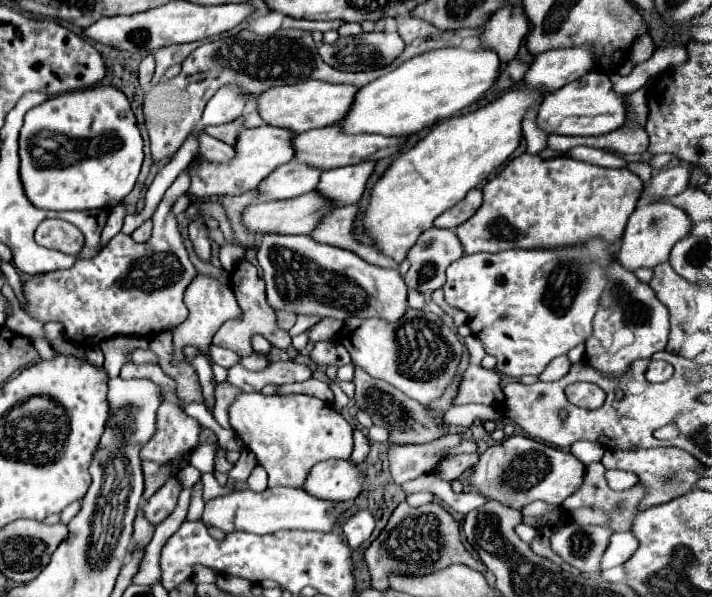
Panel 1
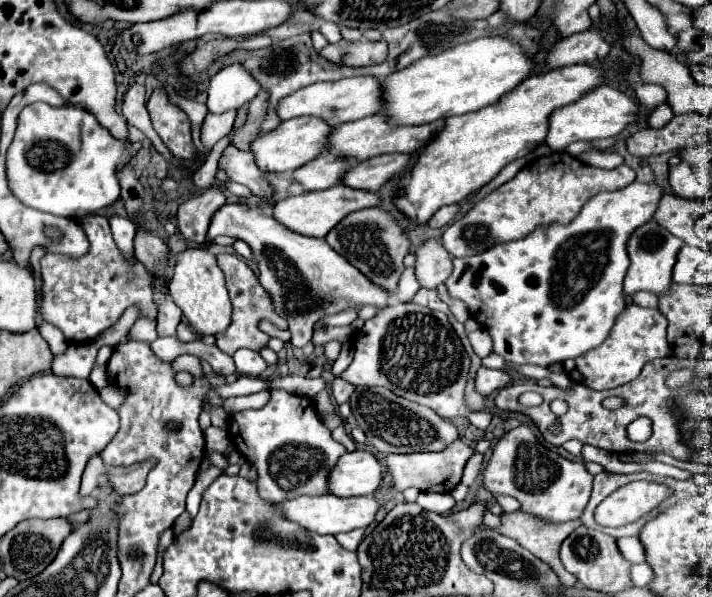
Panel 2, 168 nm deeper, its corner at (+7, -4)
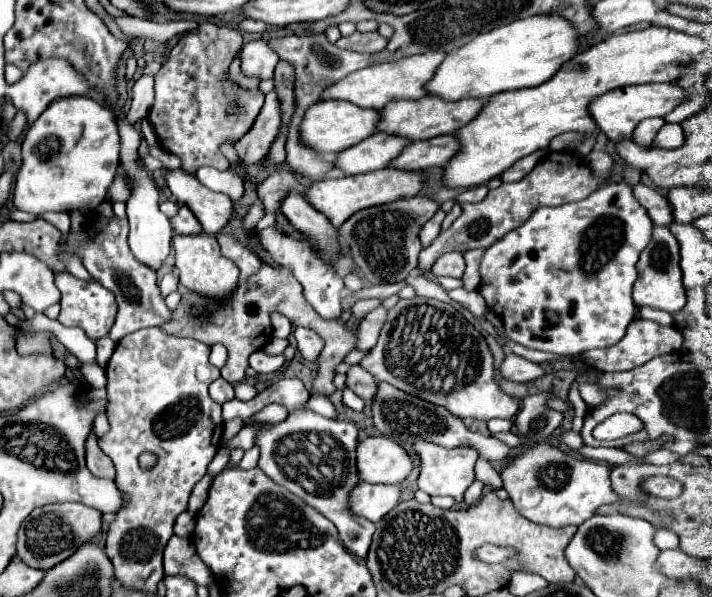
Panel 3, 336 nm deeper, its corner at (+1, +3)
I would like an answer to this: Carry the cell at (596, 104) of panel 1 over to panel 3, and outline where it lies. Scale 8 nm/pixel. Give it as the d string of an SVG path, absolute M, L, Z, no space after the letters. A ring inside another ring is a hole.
M647 83L647 85L631 85L631 87L621 87L615 91L609 91L601 97L597 97L591 105L589 111L597 123L597 127L611 139L611 141L623 141L631 139L635 127L639 121L647 117L665 117L671 113L677 105L689 99L689 93L675 85L675 83Z

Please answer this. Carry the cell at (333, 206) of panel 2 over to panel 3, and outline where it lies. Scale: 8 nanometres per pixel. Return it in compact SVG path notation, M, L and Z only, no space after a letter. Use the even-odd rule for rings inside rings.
M387 167L387 169L377 169L377 171L371 171L371 173L349 175L349 177L343 177L343 179L315 181L307 189L307 201L317 211L321 211L325 217L329 217L335 227L339 227L353 213L357 213L361 209L391 203L391 201L399 201L399 199L407 199L407 197L415 197L423 189L423 183L425 183L425 173L423 171L403 171L403 169Z

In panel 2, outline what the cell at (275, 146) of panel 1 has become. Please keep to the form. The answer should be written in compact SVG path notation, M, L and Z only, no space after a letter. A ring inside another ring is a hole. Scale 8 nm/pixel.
M291 118L281 122L273 132L259 134L251 140L251 154L255 158L255 164L263 172L291 172L309 160L313 160L321 150L325 148L325 138L331 132L331 126L327 126L319 118Z

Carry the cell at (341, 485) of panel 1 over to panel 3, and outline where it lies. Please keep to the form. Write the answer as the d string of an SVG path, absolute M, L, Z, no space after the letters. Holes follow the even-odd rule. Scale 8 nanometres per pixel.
M367 437L357 447L359 477L367 483L401 483L413 469L409 453L391 437Z

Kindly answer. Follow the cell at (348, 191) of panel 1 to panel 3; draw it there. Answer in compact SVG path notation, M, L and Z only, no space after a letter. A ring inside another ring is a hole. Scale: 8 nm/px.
M441 135L425 141L413 141L403 149L403 153L391 163L391 167L421 171L429 167L443 167L455 153L459 153L461 145L455 135Z

